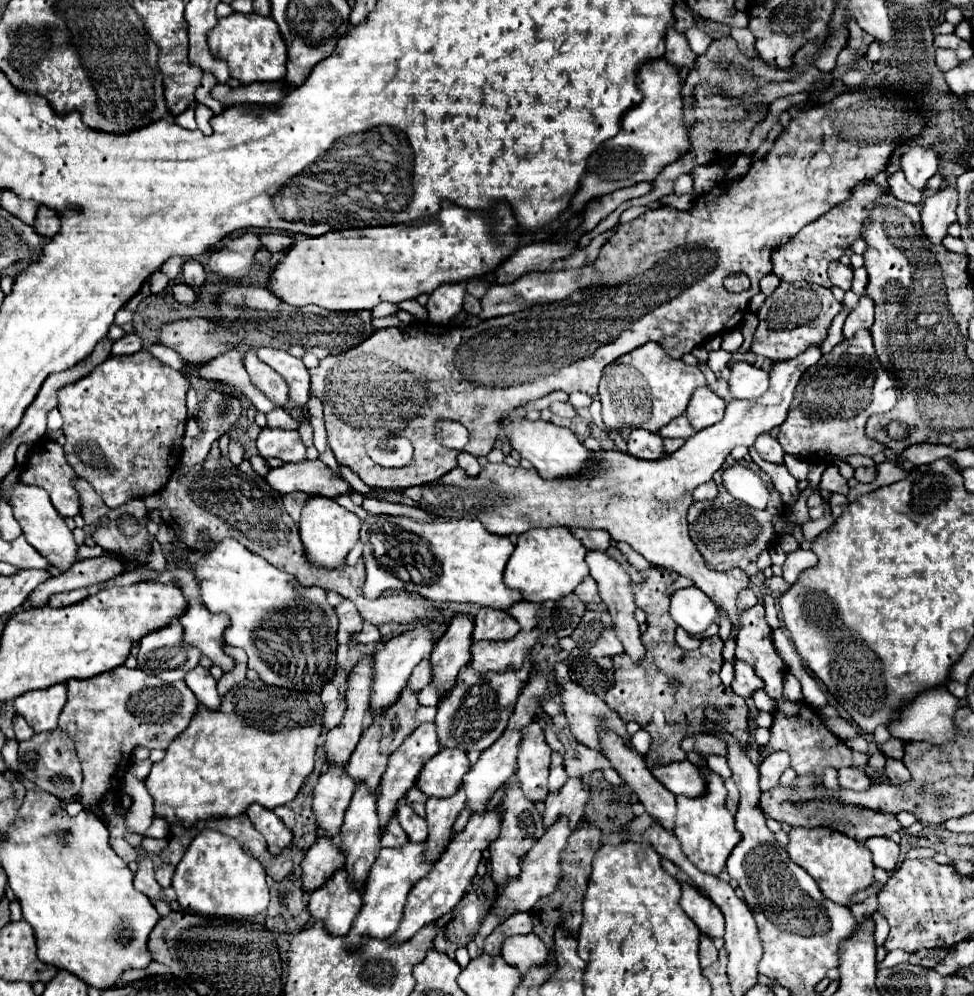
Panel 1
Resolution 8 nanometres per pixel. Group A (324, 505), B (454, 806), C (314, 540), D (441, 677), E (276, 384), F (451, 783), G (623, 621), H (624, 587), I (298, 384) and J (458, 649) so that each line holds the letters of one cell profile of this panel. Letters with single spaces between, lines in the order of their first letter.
A C
B
D J
E
F
G H
I

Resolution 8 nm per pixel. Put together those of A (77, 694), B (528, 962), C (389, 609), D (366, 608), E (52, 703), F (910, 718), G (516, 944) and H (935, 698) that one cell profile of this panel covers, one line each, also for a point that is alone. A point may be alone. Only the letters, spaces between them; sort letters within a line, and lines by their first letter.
A
B G
C D
E
F H

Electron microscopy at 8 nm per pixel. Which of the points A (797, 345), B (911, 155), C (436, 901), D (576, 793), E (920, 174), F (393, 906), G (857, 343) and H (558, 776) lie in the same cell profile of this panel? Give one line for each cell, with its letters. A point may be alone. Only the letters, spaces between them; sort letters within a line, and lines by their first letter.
A
B E
C
D
F
G
H

